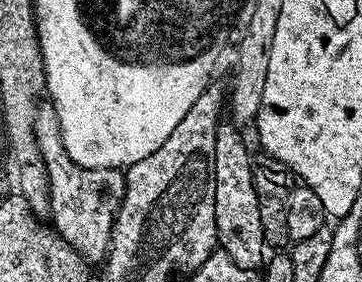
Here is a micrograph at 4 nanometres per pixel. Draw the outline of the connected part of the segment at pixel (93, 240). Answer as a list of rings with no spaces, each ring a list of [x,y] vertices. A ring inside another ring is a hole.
[[[45,101],[38,106],[36,132],[39,153],[49,178],[52,226],[84,257],[86,263],[100,264],[109,250],[113,223],[117,220],[117,210],[125,196],[125,171],[116,167],[87,169],[71,161],[63,145],[57,110],[52,102]]]

